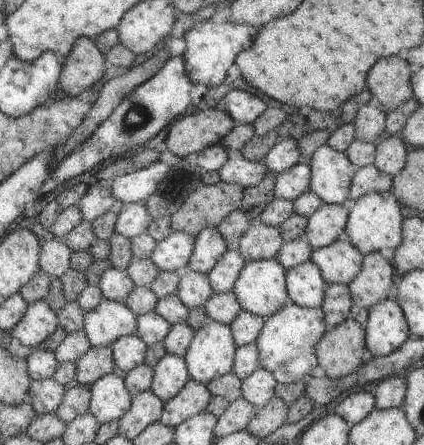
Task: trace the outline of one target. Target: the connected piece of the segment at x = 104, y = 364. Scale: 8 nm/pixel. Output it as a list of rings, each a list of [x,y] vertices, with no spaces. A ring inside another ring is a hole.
[[[109,346],[90,347],[75,364],[74,383],[89,386],[97,378],[111,373],[114,368],[112,353]]]

